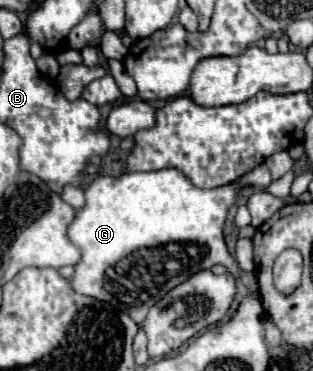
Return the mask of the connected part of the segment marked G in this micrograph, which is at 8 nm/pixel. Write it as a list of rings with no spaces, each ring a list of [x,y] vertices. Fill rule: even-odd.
[[[266,164],[218,188],[198,188],[178,168],[96,176],[84,190],[86,206],[76,212],[76,220],[68,228],[68,238],[82,250],[72,288],[120,308],[142,326],[148,310],[196,272],[224,264],[230,274],[238,276],[240,270],[228,254],[222,224],[238,192],[248,186],[258,188],[256,182],[260,188],[272,182]]]

